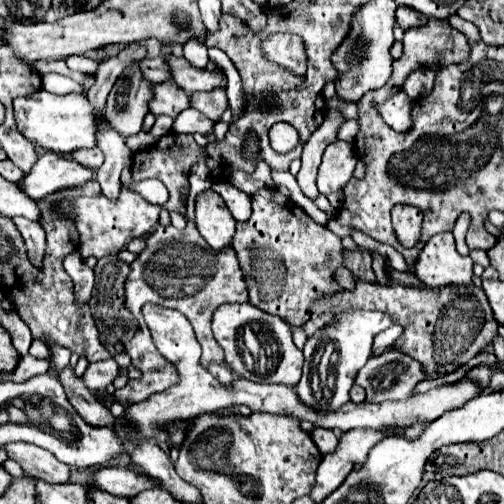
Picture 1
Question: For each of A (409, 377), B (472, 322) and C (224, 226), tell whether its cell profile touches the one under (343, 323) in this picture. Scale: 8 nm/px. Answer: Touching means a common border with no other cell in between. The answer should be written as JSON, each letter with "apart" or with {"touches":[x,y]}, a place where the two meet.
{"A":{"touches":[359,369]},"B":{"touches":[352,309]},"C":"apart"}

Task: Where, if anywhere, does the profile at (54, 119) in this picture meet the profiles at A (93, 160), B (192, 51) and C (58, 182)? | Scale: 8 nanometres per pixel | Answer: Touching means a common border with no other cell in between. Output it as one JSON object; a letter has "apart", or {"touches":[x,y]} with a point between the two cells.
{"A":{"touches":[81,149]},"B":"apart","C":{"touches":[56,152]}}

